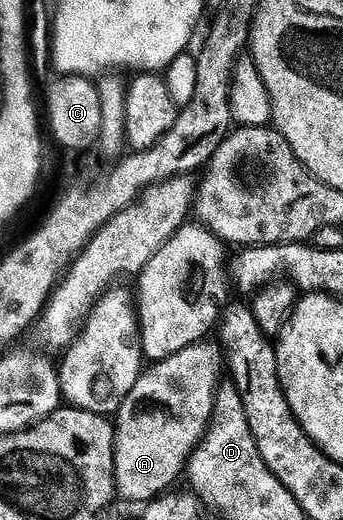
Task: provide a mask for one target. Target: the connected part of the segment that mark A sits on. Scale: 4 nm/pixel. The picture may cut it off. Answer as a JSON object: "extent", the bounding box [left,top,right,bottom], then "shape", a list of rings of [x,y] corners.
{"extent":[115,343,224,503],"shape":[[[199,343],[196,345],[189,345],[184,351],[180,351],[176,355],[172,355],[168,359],[151,364],[149,368],[141,374],[135,387],[133,387],[131,394],[128,395],[126,401],[124,401],[123,406],[120,407],[118,413],[116,414],[116,428],[115,433],[115,451],[117,455],[117,492],[123,497],[126,496],[130,501],[142,501],[141,503],[149,503],[165,494],[167,491],[173,490],[174,484],[178,481],[178,476],[185,474],[187,472],[188,466],[190,464],[191,457],[199,449],[199,446],[206,439],[207,433],[209,433],[214,420],[214,412],[216,406],[219,404],[219,394],[220,386],[223,384],[222,381],[222,369],[224,373],[224,353],[217,344],[206,345],[210,343]]]}

